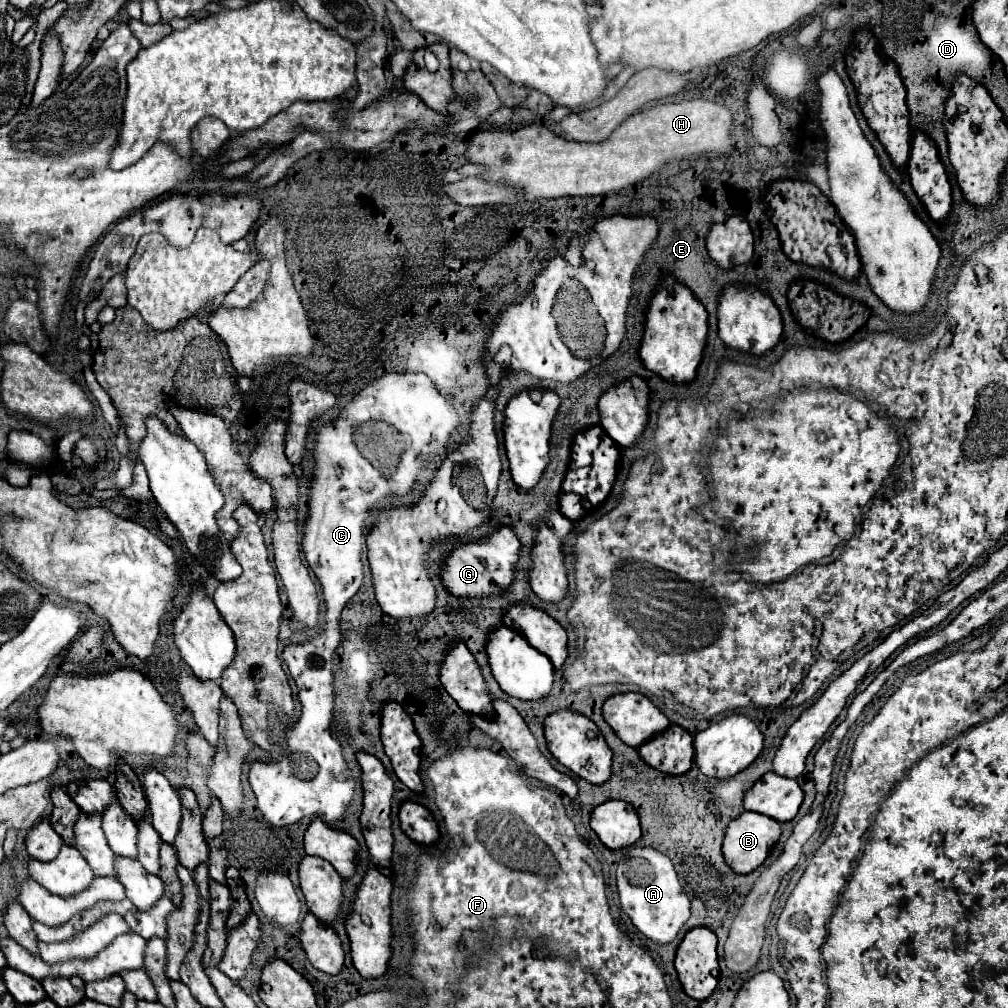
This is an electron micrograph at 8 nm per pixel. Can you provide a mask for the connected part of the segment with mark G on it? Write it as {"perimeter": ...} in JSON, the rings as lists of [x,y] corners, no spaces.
{"perimeter":[[[500,526],[488,536],[482,536],[474,542],[464,542],[450,550],[448,558],[442,562],[440,580],[446,590],[450,590],[454,596],[464,598],[478,598],[478,596],[492,596],[500,594],[502,590],[508,590],[512,582],[512,568],[518,560],[520,552],[520,540],[508,526]]]}

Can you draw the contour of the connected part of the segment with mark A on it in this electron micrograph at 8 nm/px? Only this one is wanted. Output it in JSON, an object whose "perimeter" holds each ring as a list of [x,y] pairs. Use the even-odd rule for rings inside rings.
{"perimeter":[[[630,846],[626,856],[618,862],[616,882],[620,894],[620,906],[630,916],[634,926],[658,944],[668,944],[676,938],[678,930],[690,918],[690,900],[676,876],[674,864],[668,856],[656,848]]]}

